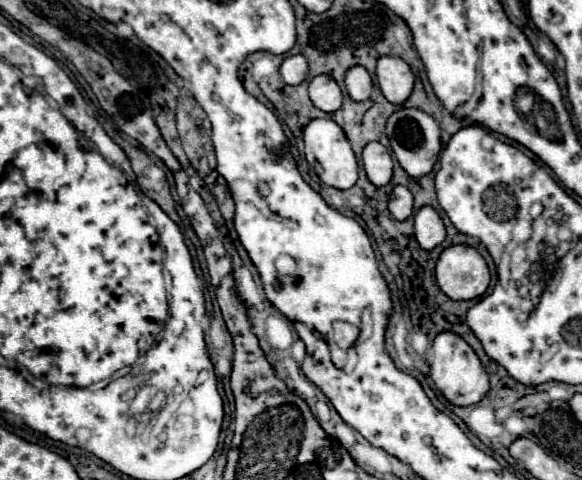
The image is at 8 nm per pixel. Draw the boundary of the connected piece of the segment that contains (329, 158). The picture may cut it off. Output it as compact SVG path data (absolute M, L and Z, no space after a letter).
M321 118L311 120L303 130L303 138L305 138L307 162L327 186L347 190L357 182L357 172L359 172L357 158L351 150L351 144L349 144L345 132L333 120L321 120Z

